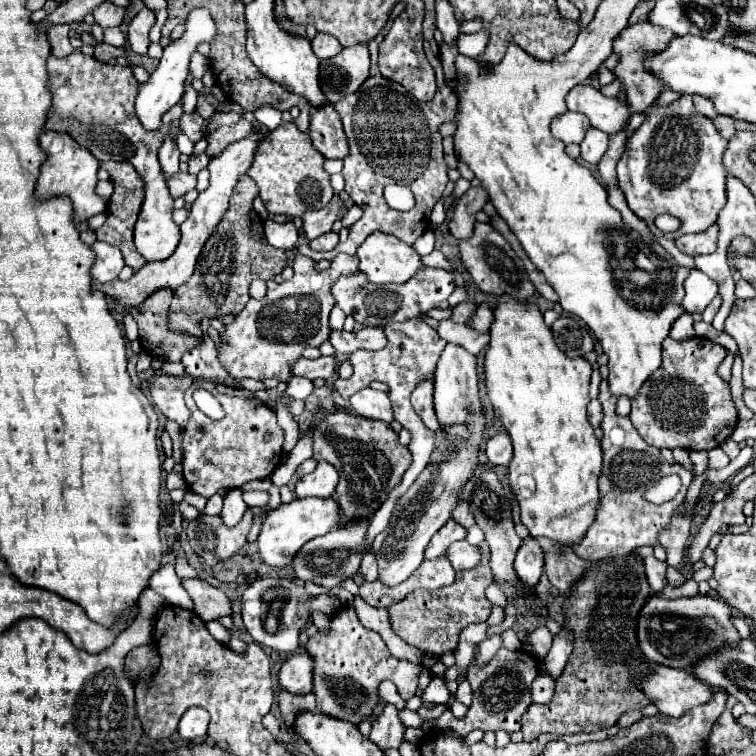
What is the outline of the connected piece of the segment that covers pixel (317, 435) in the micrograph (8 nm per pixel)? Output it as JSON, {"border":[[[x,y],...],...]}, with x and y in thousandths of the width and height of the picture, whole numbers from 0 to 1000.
{"border":[[[447,541],[444,546],[429,546],[413,575],[415,607],[439,612],[450,626],[450,639],[442,655],[452,671],[450,692],[468,687],[468,681],[492,681],[497,671],[503,671],[505,660],[511,660],[511,649],[529,639],[534,623],[545,612],[542,597],[526,586],[526,573],[513,560],[484,554],[455,541]]]}

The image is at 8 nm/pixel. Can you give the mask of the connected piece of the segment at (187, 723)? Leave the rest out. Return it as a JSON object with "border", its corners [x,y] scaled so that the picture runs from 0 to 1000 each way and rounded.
{"border":[[[251,935],[238,956],[235,956],[235,970],[238,975],[243,978],[262,978],[262,975],[270,975],[272,972],[272,964],[275,964],[275,954],[278,954],[278,946],[265,938],[265,935]]]}

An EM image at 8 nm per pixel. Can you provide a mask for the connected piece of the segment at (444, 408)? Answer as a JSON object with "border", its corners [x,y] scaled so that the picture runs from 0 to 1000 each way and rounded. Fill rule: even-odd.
{"border":[[[590,456],[590,464],[585,464],[585,472],[579,478],[577,493],[574,493],[574,544],[582,560],[582,573],[587,578],[587,591],[590,599],[601,599],[603,583],[593,575],[590,565],[598,562],[611,562],[627,549],[638,549],[638,530],[632,522],[632,475],[619,467],[608,456]]]}

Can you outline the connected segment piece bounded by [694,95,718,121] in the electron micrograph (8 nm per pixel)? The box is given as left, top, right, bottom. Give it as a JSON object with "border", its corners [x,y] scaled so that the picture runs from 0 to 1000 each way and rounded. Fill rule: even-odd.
{"border":[[[918,126],[918,142],[921,142],[921,147],[923,147],[926,152],[931,152],[931,155],[937,155],[937,157],[942,157],[942,160],[950,155],[950,149],[944,147],[939,131],[934,131],[934,128]]]}

